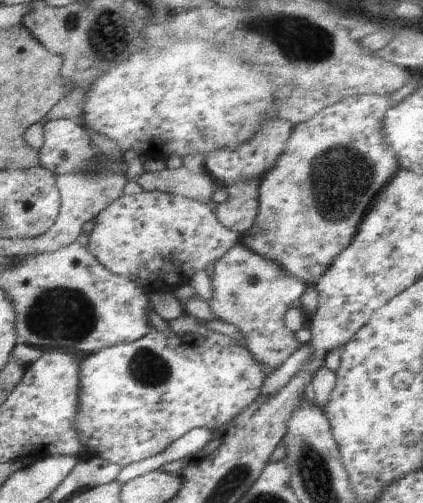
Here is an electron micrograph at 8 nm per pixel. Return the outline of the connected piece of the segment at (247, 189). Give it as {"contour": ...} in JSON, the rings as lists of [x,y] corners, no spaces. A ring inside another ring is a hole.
{"contour":[[[239,181],[226,187],[227,201],[217,204],[215,216],[225,229],[241,235],[253,227],[259,210],[260,181]]]}

